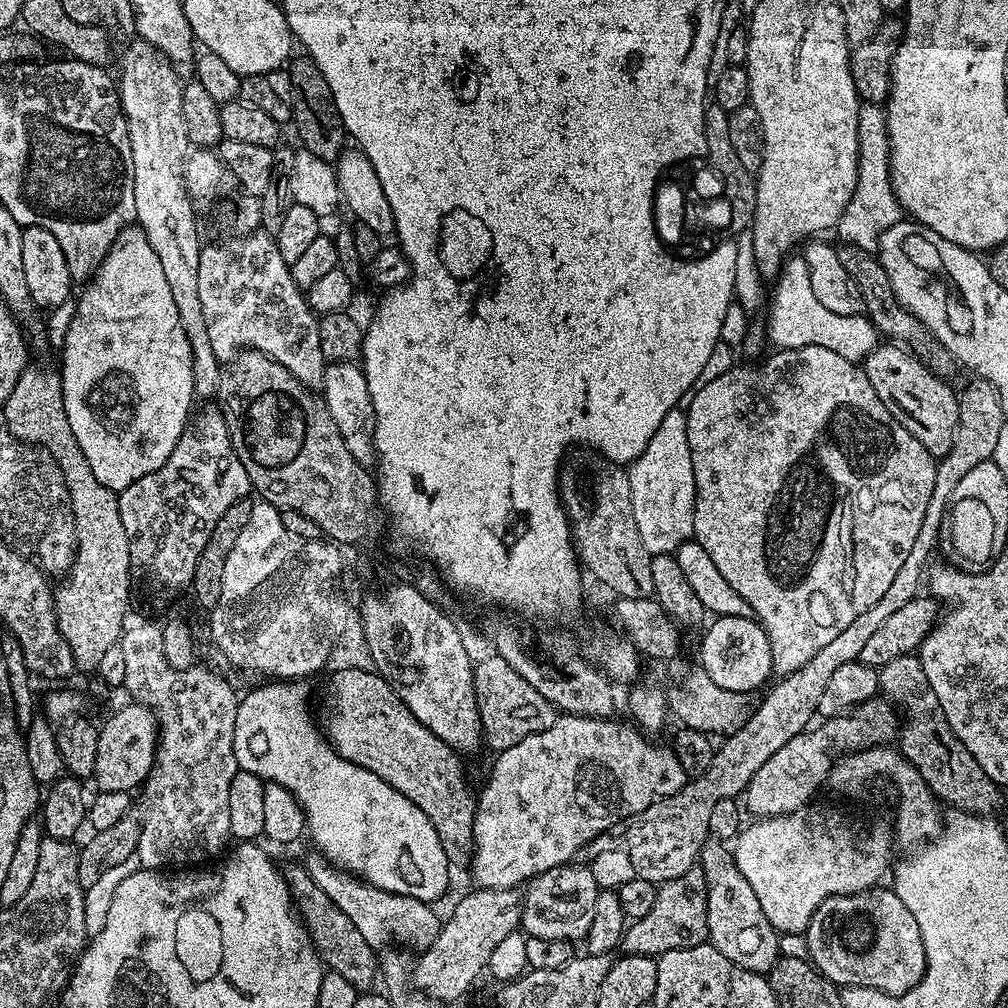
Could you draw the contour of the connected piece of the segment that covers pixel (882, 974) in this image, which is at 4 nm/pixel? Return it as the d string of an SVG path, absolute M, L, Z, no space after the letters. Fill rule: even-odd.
M877 886L865 892L831 896L814 910L806 929L810 963L837 986L846 988L873 988L885 992L887 996L901 996L909 992L918 982L924 979L926 952L922 946L922 934L914 914L906 910L902 898L891 887Z

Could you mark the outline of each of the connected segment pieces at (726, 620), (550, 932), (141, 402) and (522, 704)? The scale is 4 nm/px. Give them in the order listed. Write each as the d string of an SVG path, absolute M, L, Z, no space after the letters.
M722 616L712 622L700 644L698 658L709 678L726 690L752 694L755 688L763 689L769 683L768 676L773 675L772 651L763 628L755 619L746 617Z
M561 866L540 872L527 881L522 892L520 928L534 938L562 938L573 942L583 941L594 923L594 906L602 891L594 882L591 867Z
M129 226L122 229L85 288L88 289L75 301L76 317L70 322L70 328L66 331L62 347L64 357L60 360L58 371L66 402L66 418L70 418L70 430L74 430L74 438L78 438L78 446L82 446L82 454L86 454L86 462L90 462L98 482L102 482L102 486L106 486L111 492L119 494L122 490L126 490L126 486L130 486L130 482L138 482L138 478L146 478L146 474L154 474L154 470L161 468L166 458L170 458L174 446L178 446L178 438L182 438L184 429L189 427L188 411L192 408L196 385L192 347L186 338L186 330L182 330L178 306L174 306L174 294L170 294L170 282L166 282L162 262L158 262L158 254L150 246L146 234L140 227Z
M489 654L485 660L477 659L472 670L472 685L476 695L476 705L480 715L480 729L484 732L483 743L499 754L510 746L518 746L522 738L530 738L530 734L538 734L542 730L550 730L554 726L558 709L553 706L522 674L513 670L502 657Z

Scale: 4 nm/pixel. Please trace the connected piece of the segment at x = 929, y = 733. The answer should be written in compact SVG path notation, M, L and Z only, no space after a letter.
M911 653L903 655L884 664L879 674L881 693L893 705L900 706L906 716L904 722L901 721L901 730L900 727L898 730L898 750L915 766L932 795L957 811L985 818L995 815L994 812L1002 804L1003 791L975 762L974 756L951 730L942 704L929 686L919 657Z

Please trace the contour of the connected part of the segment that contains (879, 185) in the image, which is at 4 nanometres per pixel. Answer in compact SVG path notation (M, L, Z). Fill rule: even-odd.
M861 103L858 110L858 178L835 231L840 232L839 239L843 243L875 253L880 247L880 235L890 230L890 226L894 226L901 218L902 209L890 178L890 142L885 109L879 104Z

